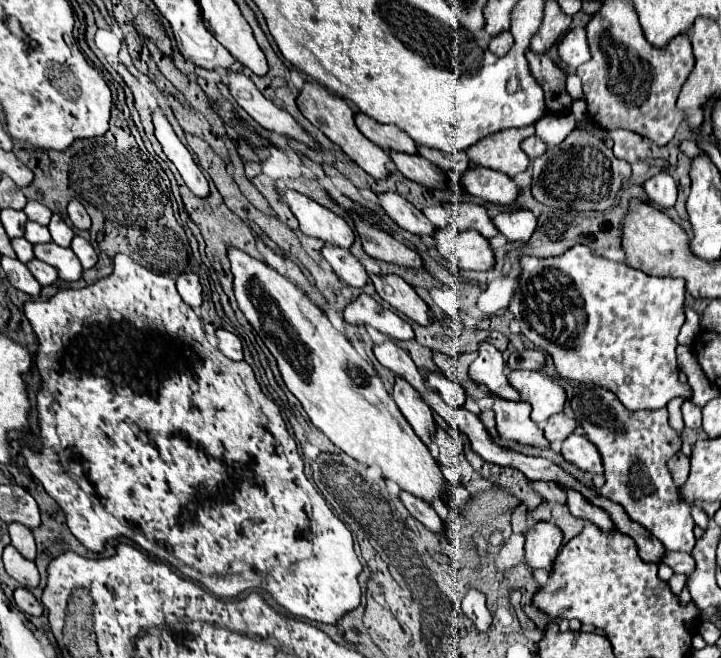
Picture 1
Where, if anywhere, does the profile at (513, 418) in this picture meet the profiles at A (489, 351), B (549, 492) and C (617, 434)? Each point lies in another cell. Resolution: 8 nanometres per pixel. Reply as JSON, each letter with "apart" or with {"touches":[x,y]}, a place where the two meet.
{"A":{"touches":[499,396]},"B":"apart","C":"apart"}

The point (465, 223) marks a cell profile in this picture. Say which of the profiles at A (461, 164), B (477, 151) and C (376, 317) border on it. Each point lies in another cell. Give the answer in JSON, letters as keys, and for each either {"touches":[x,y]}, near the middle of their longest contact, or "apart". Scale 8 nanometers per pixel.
{"A":"apart","B":"apart","C":"apart"}

